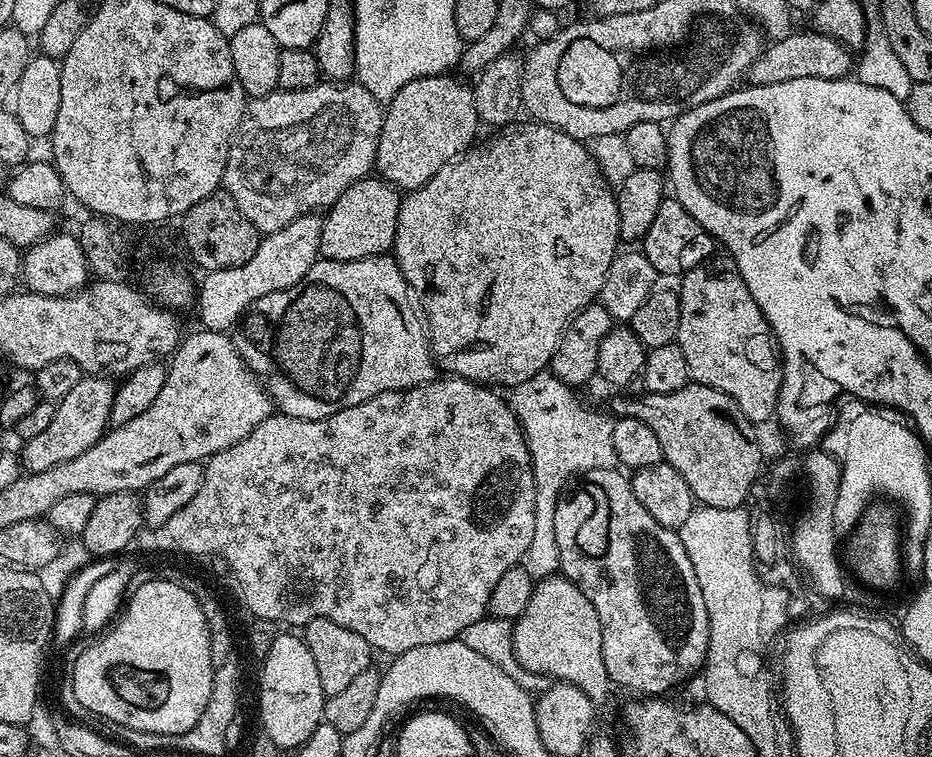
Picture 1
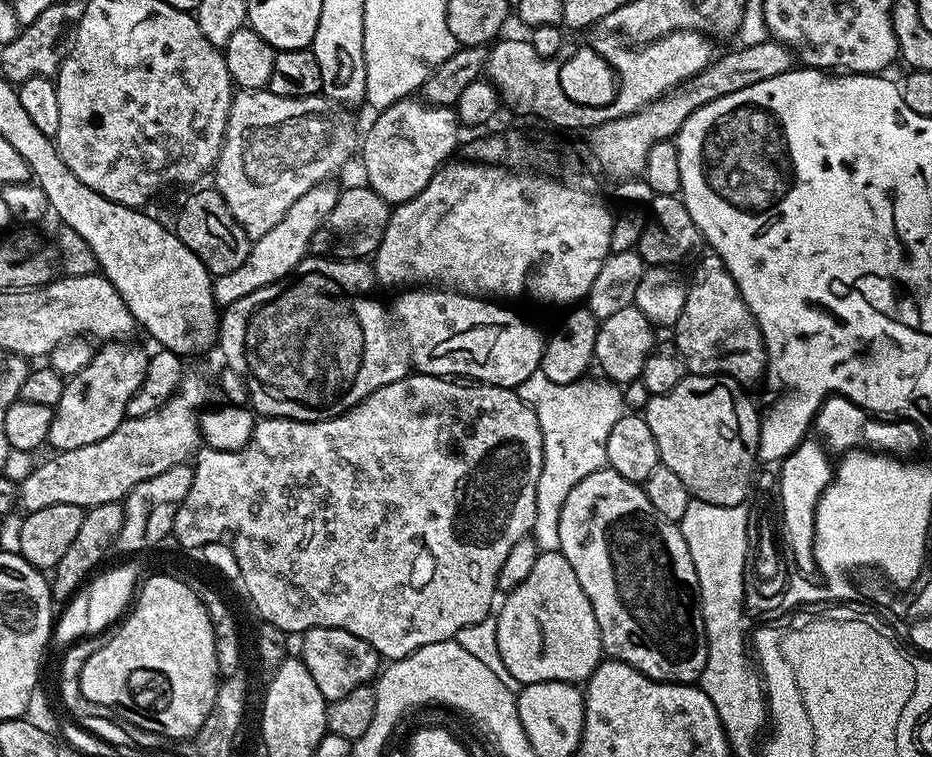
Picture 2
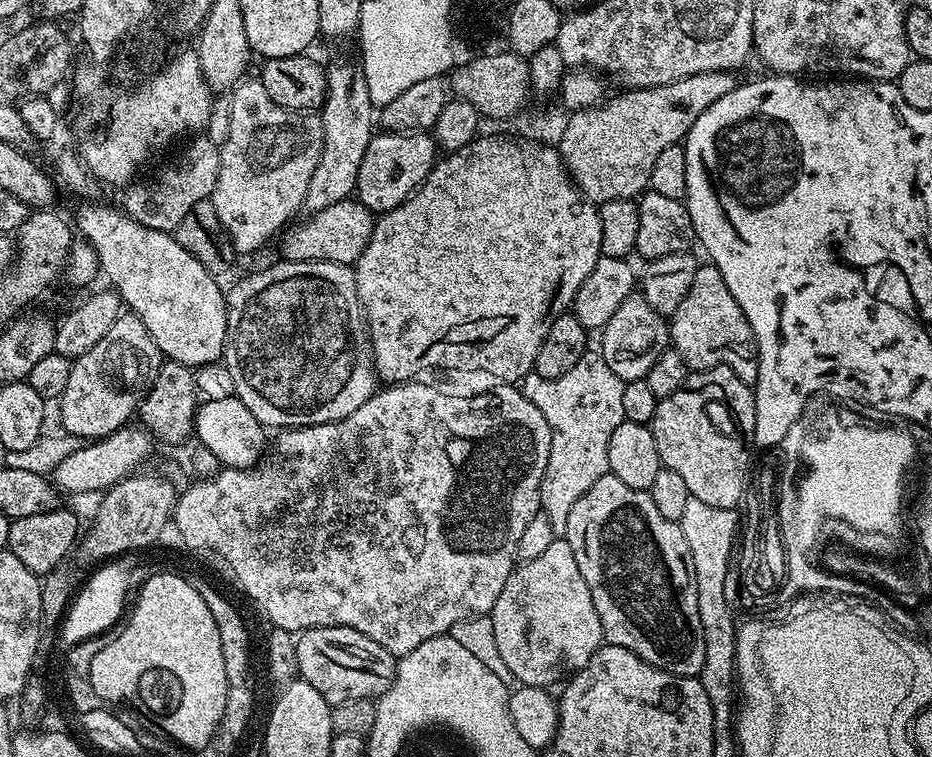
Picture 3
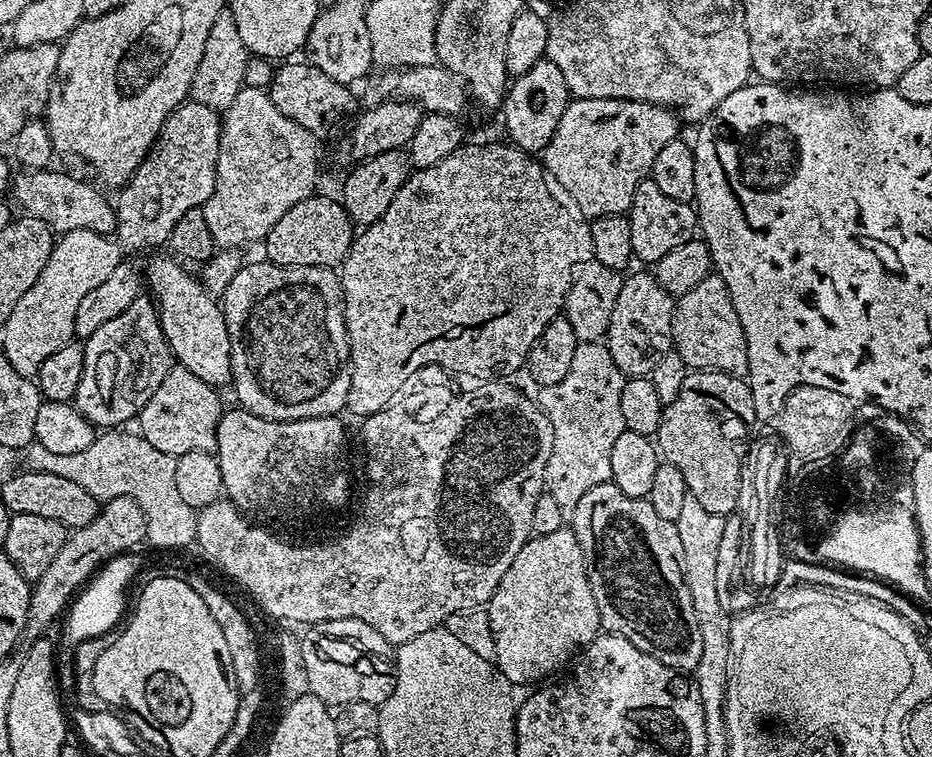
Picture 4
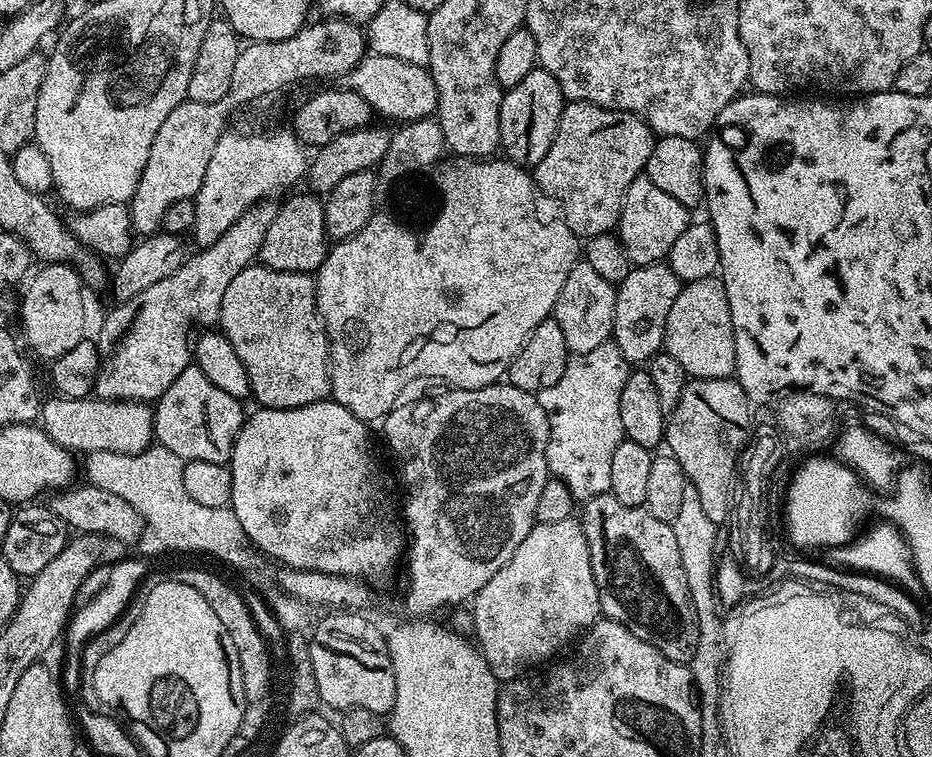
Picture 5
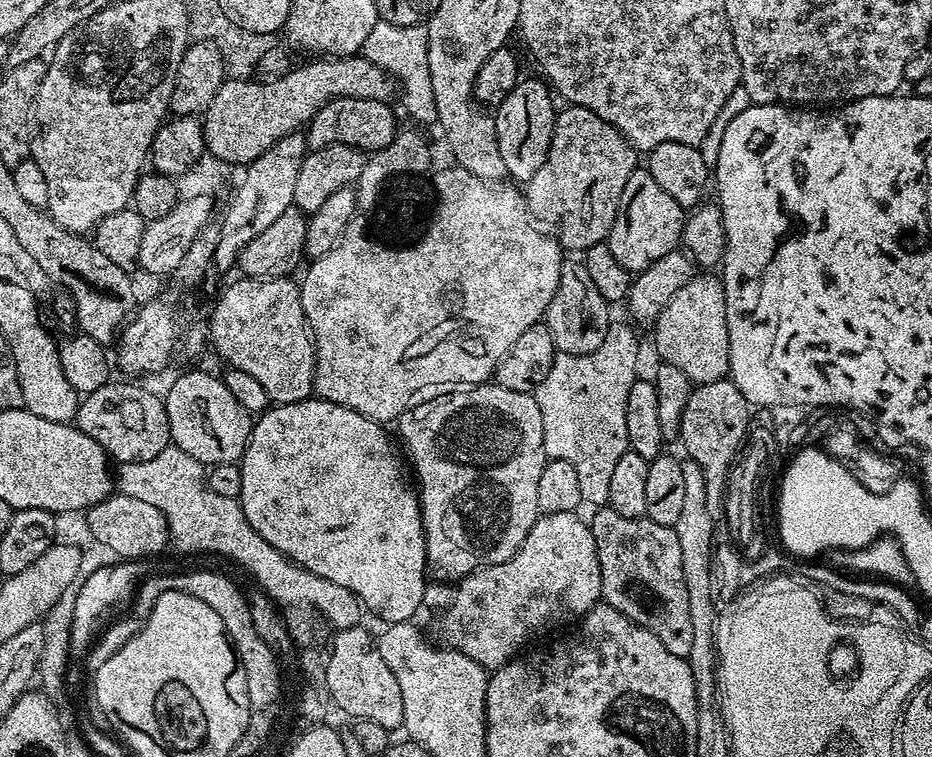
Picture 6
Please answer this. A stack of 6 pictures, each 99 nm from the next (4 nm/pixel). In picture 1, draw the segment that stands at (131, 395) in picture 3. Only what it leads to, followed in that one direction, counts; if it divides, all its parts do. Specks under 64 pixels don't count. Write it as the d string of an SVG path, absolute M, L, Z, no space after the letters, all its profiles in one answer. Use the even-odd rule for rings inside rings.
M85 378L56 404L54 419L42 434L23 441L22 464L28 472L42 472L86 454L109 431L117 385L108 378Z

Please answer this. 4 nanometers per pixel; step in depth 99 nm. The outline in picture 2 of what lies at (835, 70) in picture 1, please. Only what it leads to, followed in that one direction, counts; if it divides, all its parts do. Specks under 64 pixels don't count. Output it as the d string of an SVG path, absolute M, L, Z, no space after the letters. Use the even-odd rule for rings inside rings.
M771 38L758 46L733 48L733 52L728 52L725 56L717 55L711 64L694 74L694 78L682 82L642 110L629 116L614 118L591 129L587 133L588 144L592 147L592 156L600 163L601 170L609 172L616 182L639 177L646 166L646 154L650 152L650 146L654 146L654 142L659 140L673 139L680 131L682 122L686 122L686 118L690 118L694 110L718 98L726 98L726 94L734 94L734 90L746 90L746 86L754 86L754 82L778 78L778 74L791 72L794 67L792 51Z

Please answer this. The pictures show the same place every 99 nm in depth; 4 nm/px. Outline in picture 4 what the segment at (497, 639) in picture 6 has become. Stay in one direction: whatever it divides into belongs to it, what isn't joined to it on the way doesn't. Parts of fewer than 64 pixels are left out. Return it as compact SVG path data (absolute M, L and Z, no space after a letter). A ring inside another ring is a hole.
M568 526L554 530L554 534L532 536L524 543L522 550L518 550L510 570L502 574L502 582L498 582L498 590L494 590L486 609L496 651L494 663L513 686L532 683L535 685L537 682L547 681L553 674L559 673L577 653L587 648L589 642L602 632L598 602L594 602L594 594L590 590L590 578L586 578L586 562L582 546Z

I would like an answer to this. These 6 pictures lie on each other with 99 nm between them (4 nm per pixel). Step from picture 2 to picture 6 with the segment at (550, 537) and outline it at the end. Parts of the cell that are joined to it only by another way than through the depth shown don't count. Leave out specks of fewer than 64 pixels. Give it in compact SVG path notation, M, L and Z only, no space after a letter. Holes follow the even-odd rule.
M609 323L602 346L598 346L598 350L590 350L590 354L557 354L546 378L542 378L534 393L538 410L542 410L544 453L549 460L561 459L574 466L584 504L592 504L594 508L607 505L614 465L622 454L630 450L626 434L626 398L630 395L630 386L634 386L638 378L636 363L640 360L640 340L636 337L637 329L628 324Z

